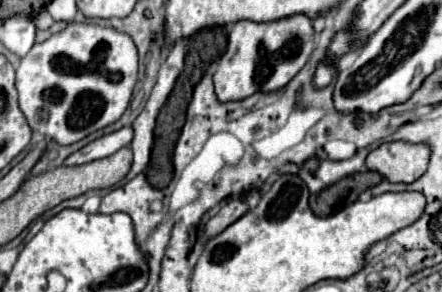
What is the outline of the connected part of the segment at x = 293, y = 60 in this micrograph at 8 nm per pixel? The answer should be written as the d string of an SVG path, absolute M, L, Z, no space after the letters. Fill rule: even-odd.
M289 16L275 22L257 24L239 20L233 24L225 54L219 58L213 82L221 102L243 100L255 92L273 92L283 88L309 60L315 32L307 16Z

